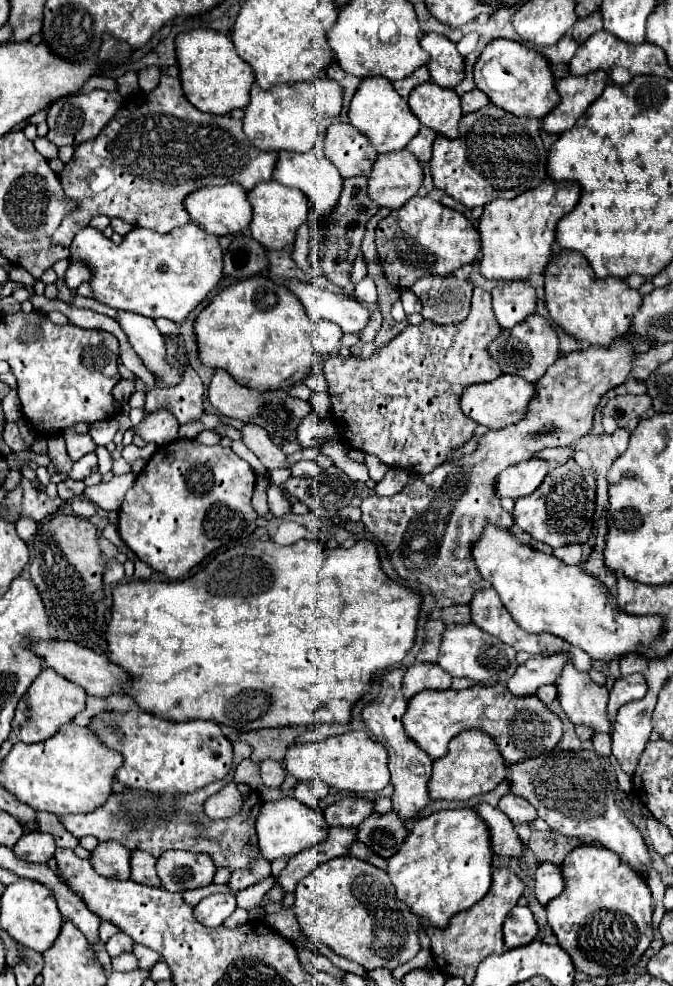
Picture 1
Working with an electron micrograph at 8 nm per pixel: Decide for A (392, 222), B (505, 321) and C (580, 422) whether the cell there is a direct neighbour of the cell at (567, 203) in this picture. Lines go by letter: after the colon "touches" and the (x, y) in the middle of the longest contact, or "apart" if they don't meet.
A: touches (479, 238)
B: touches (510, 280)
C: apart

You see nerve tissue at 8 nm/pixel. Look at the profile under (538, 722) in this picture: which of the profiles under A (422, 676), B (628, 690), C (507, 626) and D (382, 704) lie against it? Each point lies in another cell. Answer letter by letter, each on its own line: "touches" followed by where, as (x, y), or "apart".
A: touches (428, 689)
B: apart
C: apart
D: touches (412, 739)

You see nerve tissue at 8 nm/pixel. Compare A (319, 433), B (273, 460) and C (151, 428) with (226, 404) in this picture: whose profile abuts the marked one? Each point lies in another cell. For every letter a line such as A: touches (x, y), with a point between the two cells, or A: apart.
A: touches (300, 424)
B: touches (263, 428)
C: apart

